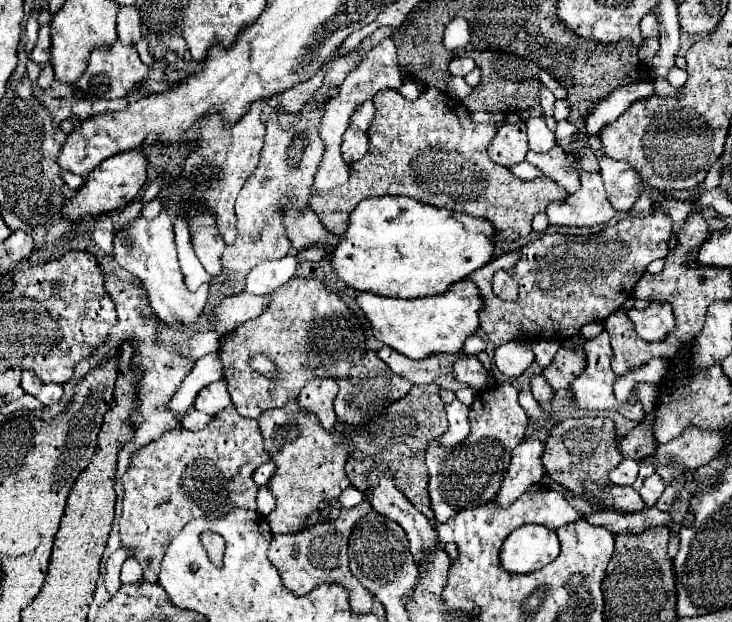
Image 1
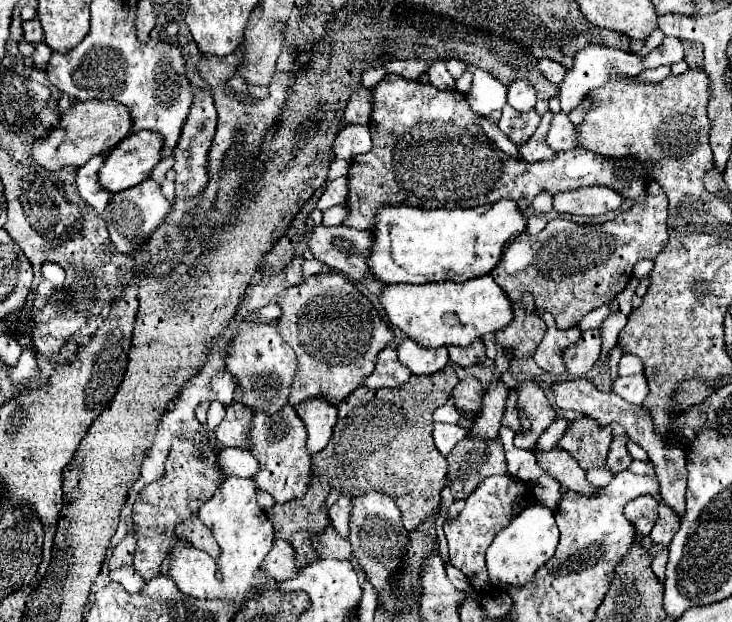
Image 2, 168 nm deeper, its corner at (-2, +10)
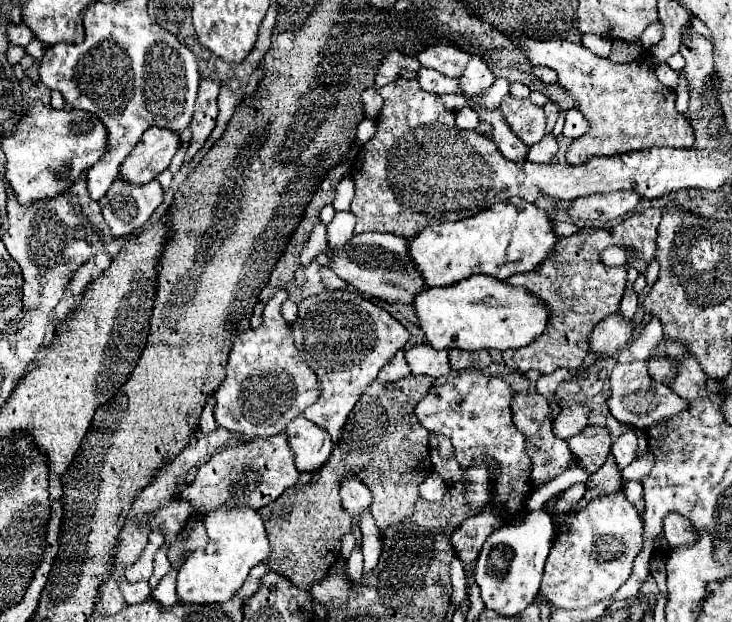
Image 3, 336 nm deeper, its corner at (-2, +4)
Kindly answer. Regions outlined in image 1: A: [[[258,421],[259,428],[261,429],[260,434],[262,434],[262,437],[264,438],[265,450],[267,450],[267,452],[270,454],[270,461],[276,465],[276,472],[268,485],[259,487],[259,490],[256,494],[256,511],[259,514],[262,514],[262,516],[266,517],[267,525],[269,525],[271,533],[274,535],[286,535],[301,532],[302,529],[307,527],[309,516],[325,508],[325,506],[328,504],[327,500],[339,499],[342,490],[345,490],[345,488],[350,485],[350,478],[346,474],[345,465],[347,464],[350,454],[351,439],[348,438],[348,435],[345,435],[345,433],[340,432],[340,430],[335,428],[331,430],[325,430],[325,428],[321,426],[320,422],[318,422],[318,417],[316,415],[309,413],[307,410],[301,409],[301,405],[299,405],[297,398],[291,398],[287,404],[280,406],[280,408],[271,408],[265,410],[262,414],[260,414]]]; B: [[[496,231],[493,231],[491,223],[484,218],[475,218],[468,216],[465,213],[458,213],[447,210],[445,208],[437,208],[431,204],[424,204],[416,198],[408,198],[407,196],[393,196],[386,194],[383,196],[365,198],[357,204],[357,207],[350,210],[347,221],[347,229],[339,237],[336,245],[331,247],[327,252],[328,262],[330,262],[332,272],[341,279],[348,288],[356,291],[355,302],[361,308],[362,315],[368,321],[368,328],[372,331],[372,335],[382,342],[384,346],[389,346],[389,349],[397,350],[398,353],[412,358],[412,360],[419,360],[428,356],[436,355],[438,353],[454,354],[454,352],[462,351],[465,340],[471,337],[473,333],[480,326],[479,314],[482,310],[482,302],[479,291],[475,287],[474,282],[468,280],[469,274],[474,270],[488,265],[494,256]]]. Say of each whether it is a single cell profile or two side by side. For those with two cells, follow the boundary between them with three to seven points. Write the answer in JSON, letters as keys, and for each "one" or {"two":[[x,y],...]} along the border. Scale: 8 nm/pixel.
{"A":{"two":[[268,485],[276,501],[266,517]]},"B":{"two":[[467,279],[455,281],[443,292],[411,298],[356,291]]}}

